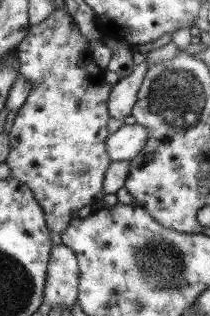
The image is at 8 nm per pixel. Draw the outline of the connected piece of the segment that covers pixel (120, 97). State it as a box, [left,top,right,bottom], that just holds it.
[107,60,147,121]

